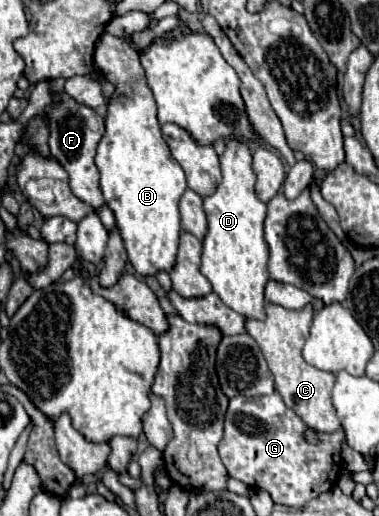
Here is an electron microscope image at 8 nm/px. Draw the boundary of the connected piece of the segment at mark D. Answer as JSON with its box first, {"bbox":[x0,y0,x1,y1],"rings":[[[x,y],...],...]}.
{"bbox":[202,139,268,319],"rings":[[[228,139],[226,151],[220,157],[222,167],[222,183],[218,185],[216,193],[204,199],[204,211],[208,217],[208,233],[204,237],[204,251],[202,251],[202,275],[212,283],[214,293],[236,313],[244,315],[246,319],[264,319],[264,287],[268,283],[268,245],[264,241],[264,217],[266,217],[266,203],[262,203],[254,193],[256,175],[252,171],[252,151],[246,143]]]}

